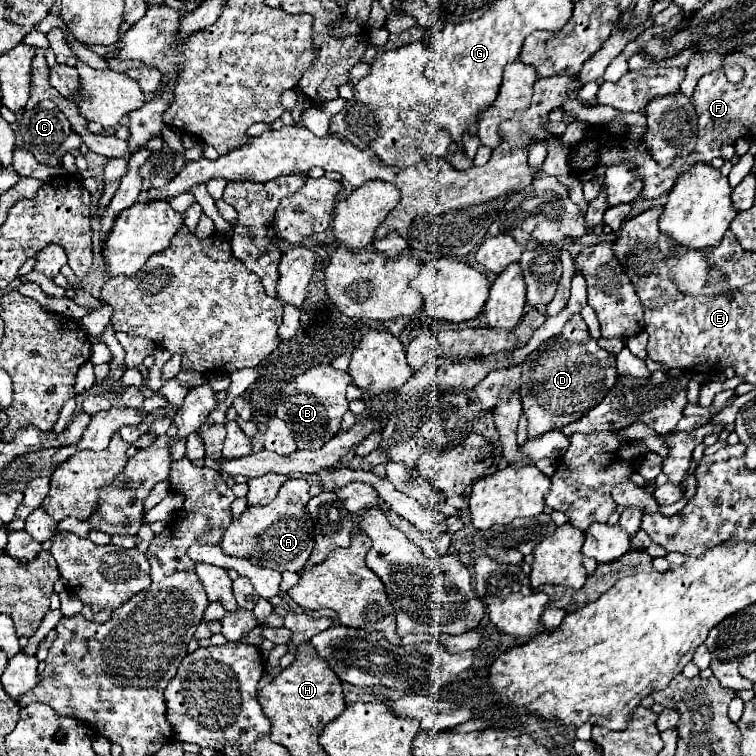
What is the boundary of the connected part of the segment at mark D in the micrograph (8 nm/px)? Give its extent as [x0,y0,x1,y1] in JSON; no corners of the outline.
[520,314,616,438]

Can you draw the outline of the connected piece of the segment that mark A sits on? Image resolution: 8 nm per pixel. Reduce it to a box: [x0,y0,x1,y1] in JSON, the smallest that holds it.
[222,478,314,572]

